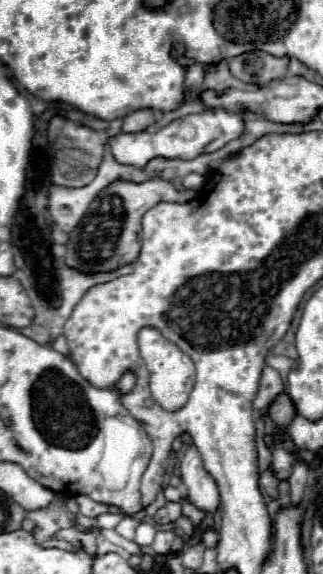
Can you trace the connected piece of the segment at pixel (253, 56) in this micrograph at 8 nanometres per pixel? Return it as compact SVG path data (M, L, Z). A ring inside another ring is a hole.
M248 52L248 54L240 54L236 58L228 60L230 72L232 76L236 76L242 82L248 84L256 84L256 86L264 86L272 80L284 78L286 76L286 68L288 68L288 58L276 58L270 56L266 52Z

